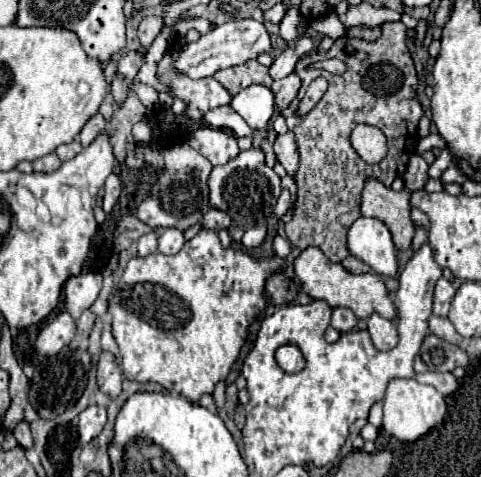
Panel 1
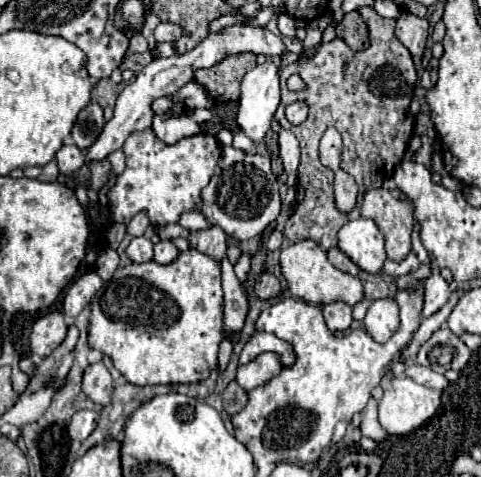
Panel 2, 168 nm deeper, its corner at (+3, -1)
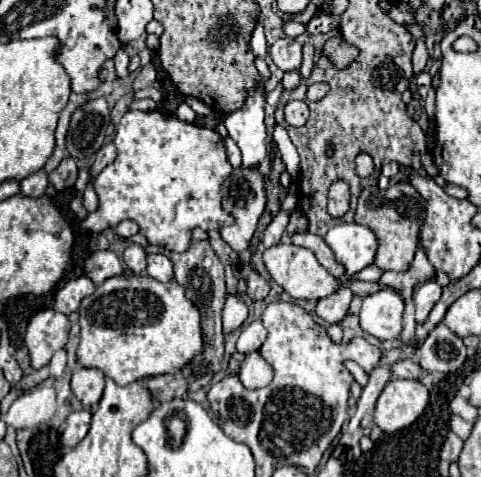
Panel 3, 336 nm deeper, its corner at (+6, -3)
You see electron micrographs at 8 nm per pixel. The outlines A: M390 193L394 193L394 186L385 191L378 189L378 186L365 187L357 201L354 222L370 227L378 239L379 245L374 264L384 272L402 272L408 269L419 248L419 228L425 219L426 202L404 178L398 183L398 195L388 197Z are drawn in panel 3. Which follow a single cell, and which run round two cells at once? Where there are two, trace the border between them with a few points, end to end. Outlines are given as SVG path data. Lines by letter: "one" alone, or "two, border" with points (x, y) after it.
A: one

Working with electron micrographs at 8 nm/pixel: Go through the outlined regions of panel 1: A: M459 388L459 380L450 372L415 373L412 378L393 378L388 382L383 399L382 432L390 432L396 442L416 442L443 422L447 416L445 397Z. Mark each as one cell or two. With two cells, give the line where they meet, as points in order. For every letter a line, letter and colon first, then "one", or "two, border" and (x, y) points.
A: two, border (413, 376), (421, 383), (435, 387), (444, 397)

